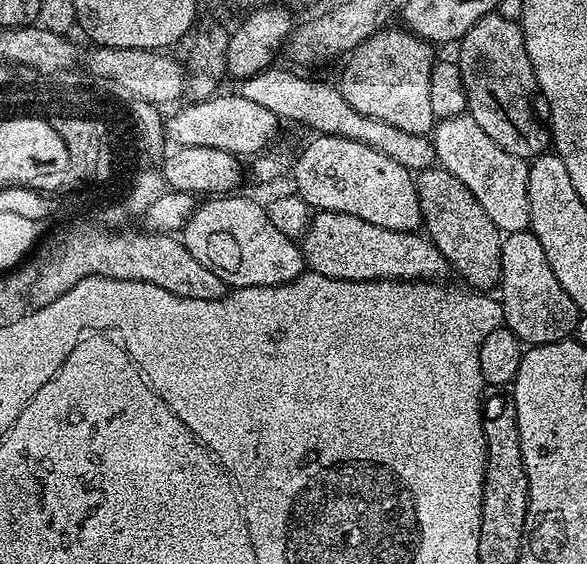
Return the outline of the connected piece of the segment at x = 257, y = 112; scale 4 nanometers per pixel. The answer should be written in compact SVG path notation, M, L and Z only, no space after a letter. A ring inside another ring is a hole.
M215 93L209 99L189 102L179 111L170 111L168 118L172 120L172 136L178 135L174 147L191 147L200 145L200 149L224 149L224 153L232 153L239 157L257 157L271 146L270 143L278 135L280 121L276 113L268 113L268 109L248 101L248 97L237 93L222 95Z

